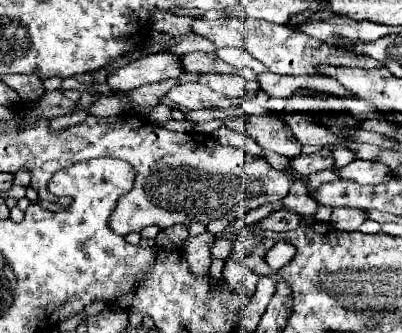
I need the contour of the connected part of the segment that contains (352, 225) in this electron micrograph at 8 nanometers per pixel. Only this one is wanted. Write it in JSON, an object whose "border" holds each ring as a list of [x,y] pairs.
{"border":[[[336,207],[332,211],[330,223],[336,229],[346,229],[346,231],[356,231],[366,219],[366,213],[360,209],[346,209],[346,207]]]}

